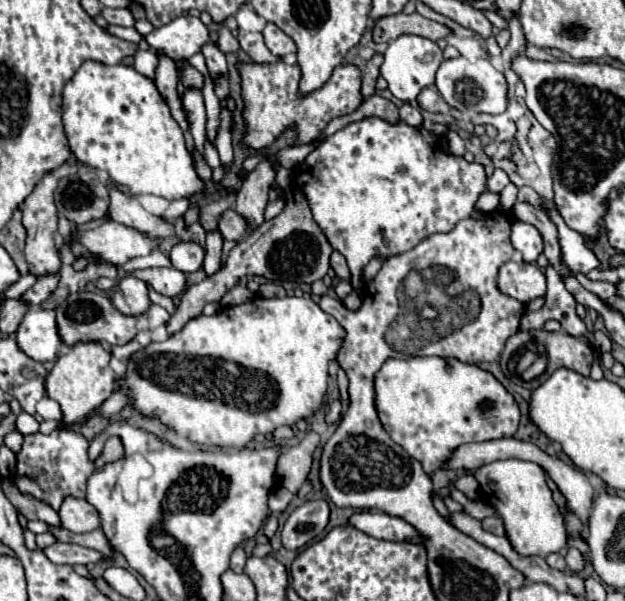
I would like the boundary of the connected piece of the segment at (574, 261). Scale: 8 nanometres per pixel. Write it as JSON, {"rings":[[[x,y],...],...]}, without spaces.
{"rings":[[[548,203],[548,207],[550,207],[548,215],[552,217],[552,221],[558,227],[560,245],[562,245],[562,259],[570,267],[570,271],[576,275],[576,273],[586,273],[590,269],[598,269],[600,261],[596,259],[594,251],[586,245],[586,239],[580,233],[574,233],[574,229],[570,229],[562,221],[560,213],[552,207],[552,203]]]}

